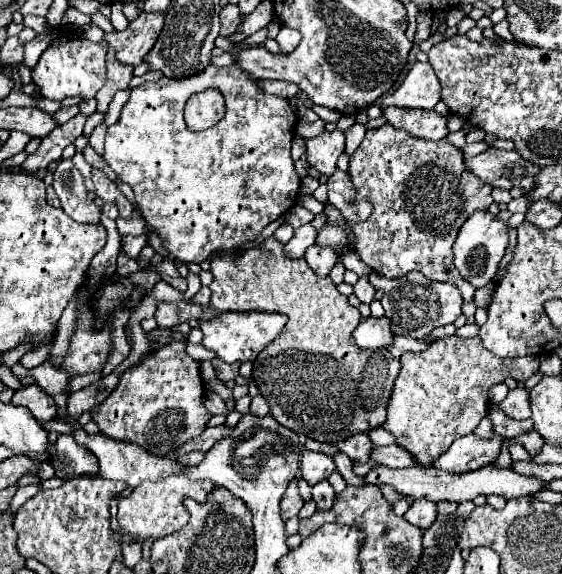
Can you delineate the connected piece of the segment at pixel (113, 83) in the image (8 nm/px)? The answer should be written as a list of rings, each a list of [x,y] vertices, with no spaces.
[[[109,49],[107,51],[107,81],[105,85],[99,89],[99,93],[95,95],[97,99],[97,111],[105,113],[113,95],[119,89],[127,89],[129,81],[133,77],[133,69],[129,65],[119,65],[119,61],[115,59],[115,51]]]

